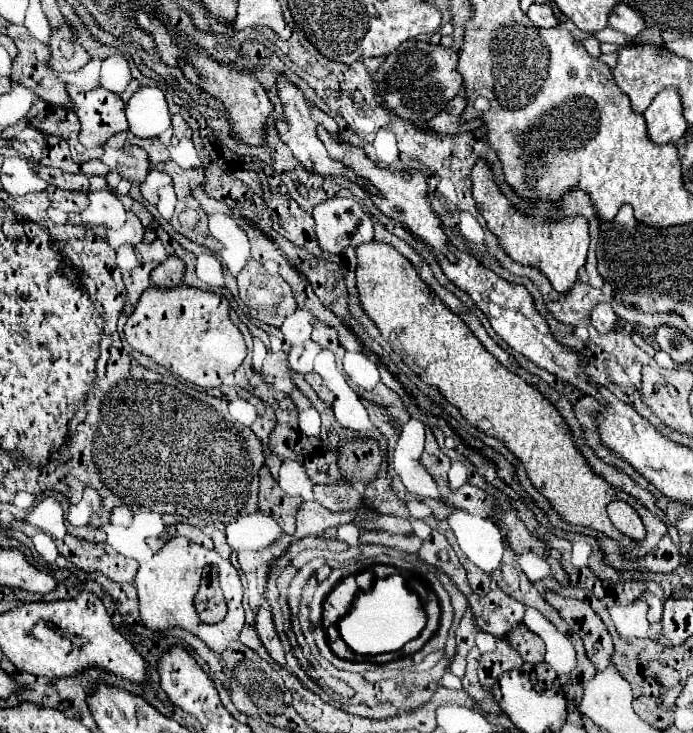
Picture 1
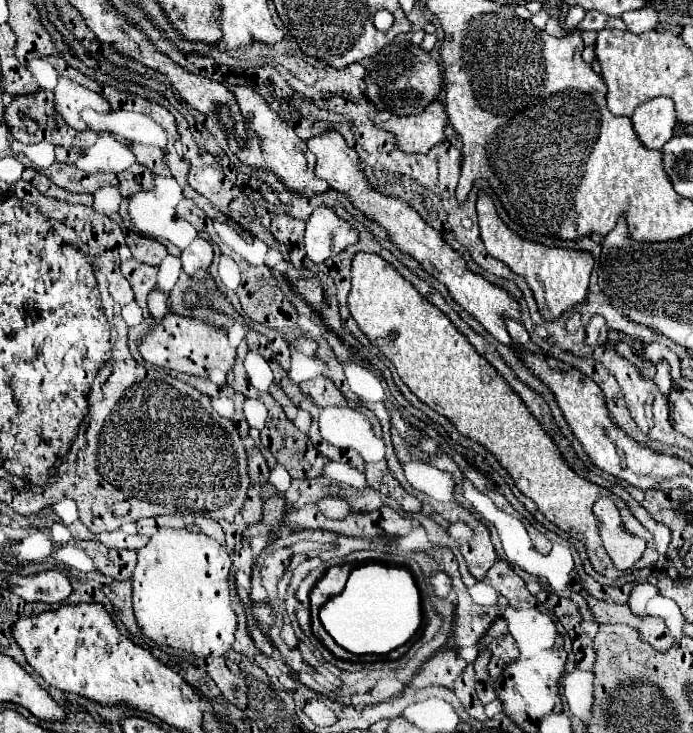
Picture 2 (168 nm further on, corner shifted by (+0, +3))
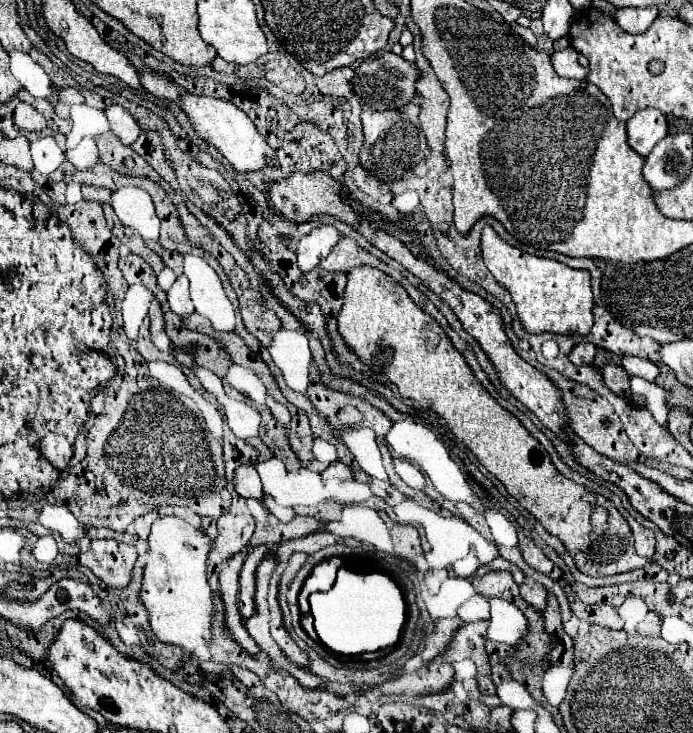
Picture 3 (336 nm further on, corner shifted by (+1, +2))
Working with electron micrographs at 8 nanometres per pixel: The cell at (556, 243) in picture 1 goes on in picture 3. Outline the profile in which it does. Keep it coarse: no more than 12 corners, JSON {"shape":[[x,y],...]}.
{"shape":[[488,226],[482,258],[528,334],[590,334],[588,270]]}

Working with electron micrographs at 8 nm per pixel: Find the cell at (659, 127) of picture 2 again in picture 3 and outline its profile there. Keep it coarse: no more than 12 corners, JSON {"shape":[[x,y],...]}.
{"shape":[[638,110],[626,122],[630,148],[640,156],[668,134],[666,116]]}

